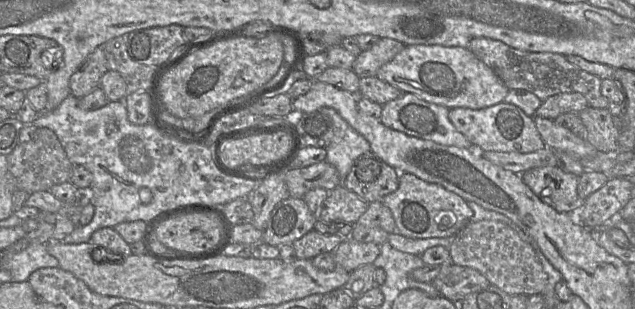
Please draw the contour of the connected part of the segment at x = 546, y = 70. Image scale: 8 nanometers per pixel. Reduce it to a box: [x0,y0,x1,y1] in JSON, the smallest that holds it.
[468,37,610,108]

